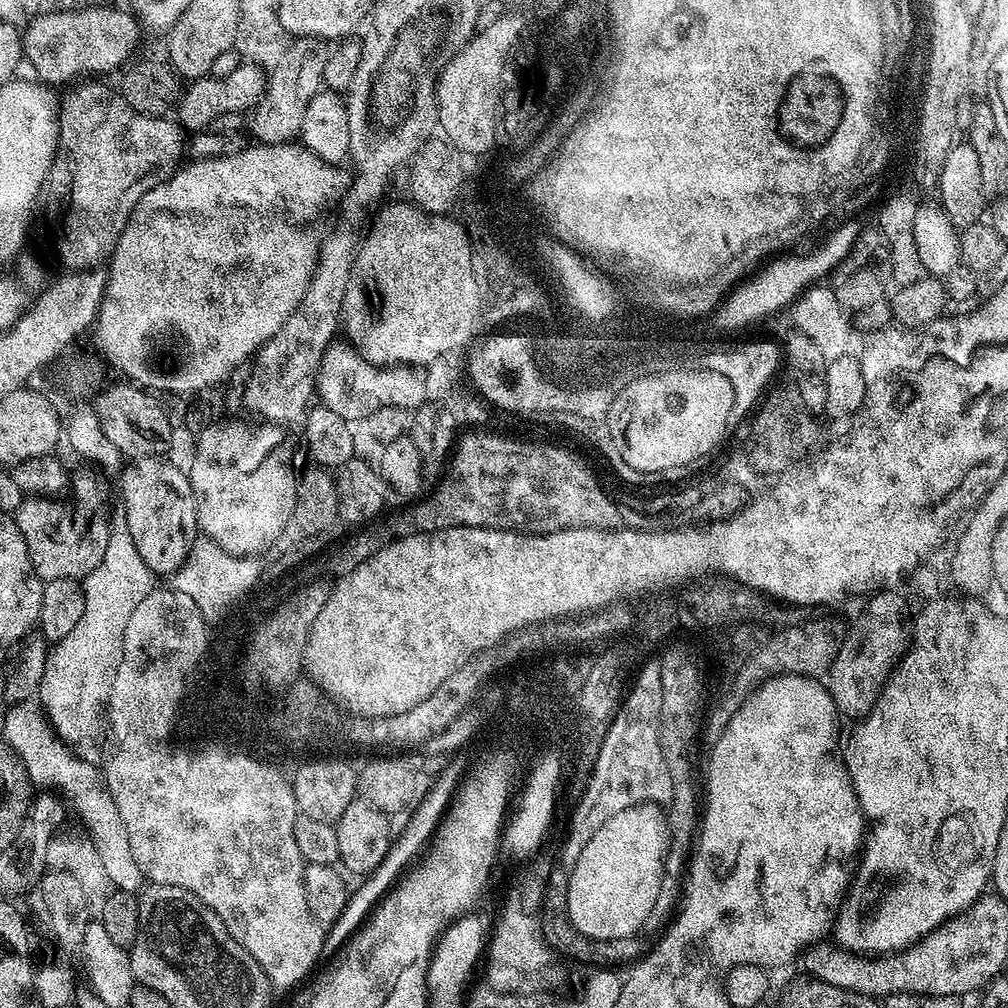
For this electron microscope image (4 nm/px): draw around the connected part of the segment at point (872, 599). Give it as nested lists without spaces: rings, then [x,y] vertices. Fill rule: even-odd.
[[[883,590],[871,595],[867,599],[868,605],[863,605],[861,609],[860,623],[856,624],[851,639],[848,639],[848,643],[837,647],[836,657],[832,659],[832,666],[826,673],[826,687],[836,704],[837,713],[844,715],[845,712],[848,716],[856,716],[852,718],[867,716],[869,710],[876,704],[881,690],[887,684],[893,668],[896,667],[900,657],[907,652],[909,634],[905,631],[905,621],[910,617],[910,610],[908,610],[907,602],[899,596],[900,594],[896,590]]]

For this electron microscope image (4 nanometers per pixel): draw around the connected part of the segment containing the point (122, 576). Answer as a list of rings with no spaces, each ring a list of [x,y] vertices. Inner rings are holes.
[[[123,511],[111,513],[108,521],[108,537],[106,538],[106,554],[102,554],[102,562],[91,574],[85,576],[82,583],[86,594],[86,610],[82,610],[82,618],[70,634],[60,644],[51,649],[45,674],[40,683],[38,700],[47,717],[56,729],[56,735],[69,745],[81,760],[99,765],[100,739],[106,736],[106,709],[110,686],[114,682],[114,674],[118,670],[118,662],[122,658],[122,646],[126,634],[126,622],[130,622],[130,614],[146,598],[146,594],[154,591],[154,573],[142,562],[142,554],[138,554],[138,546],[134,546],[134,537],[130,534],[130,526],[126,526]]]

